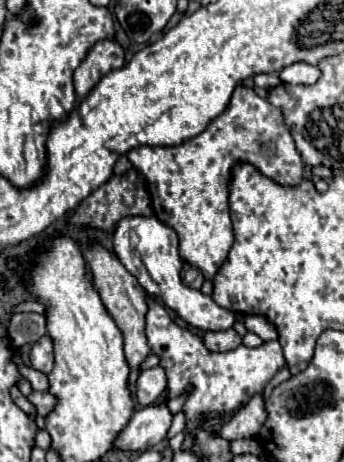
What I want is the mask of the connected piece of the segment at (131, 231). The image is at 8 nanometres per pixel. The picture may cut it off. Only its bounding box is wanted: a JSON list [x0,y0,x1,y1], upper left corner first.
[114,217,234,331]

